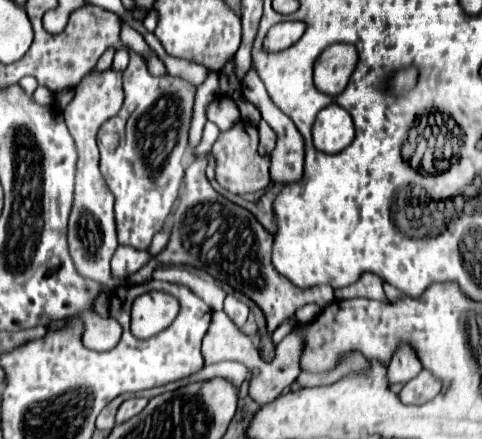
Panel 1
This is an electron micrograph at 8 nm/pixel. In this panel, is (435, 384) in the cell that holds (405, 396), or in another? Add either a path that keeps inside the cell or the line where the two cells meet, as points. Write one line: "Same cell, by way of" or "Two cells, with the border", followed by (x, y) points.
Same cell, by way of (408, 388)

